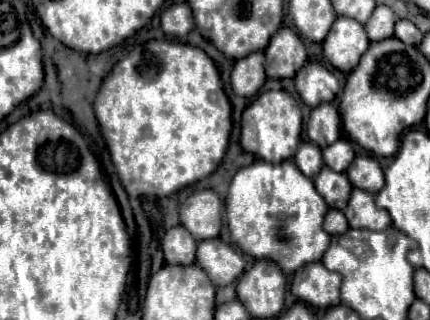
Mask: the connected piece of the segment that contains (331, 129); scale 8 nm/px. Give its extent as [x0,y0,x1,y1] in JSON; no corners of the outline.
[307,103,341,149]

